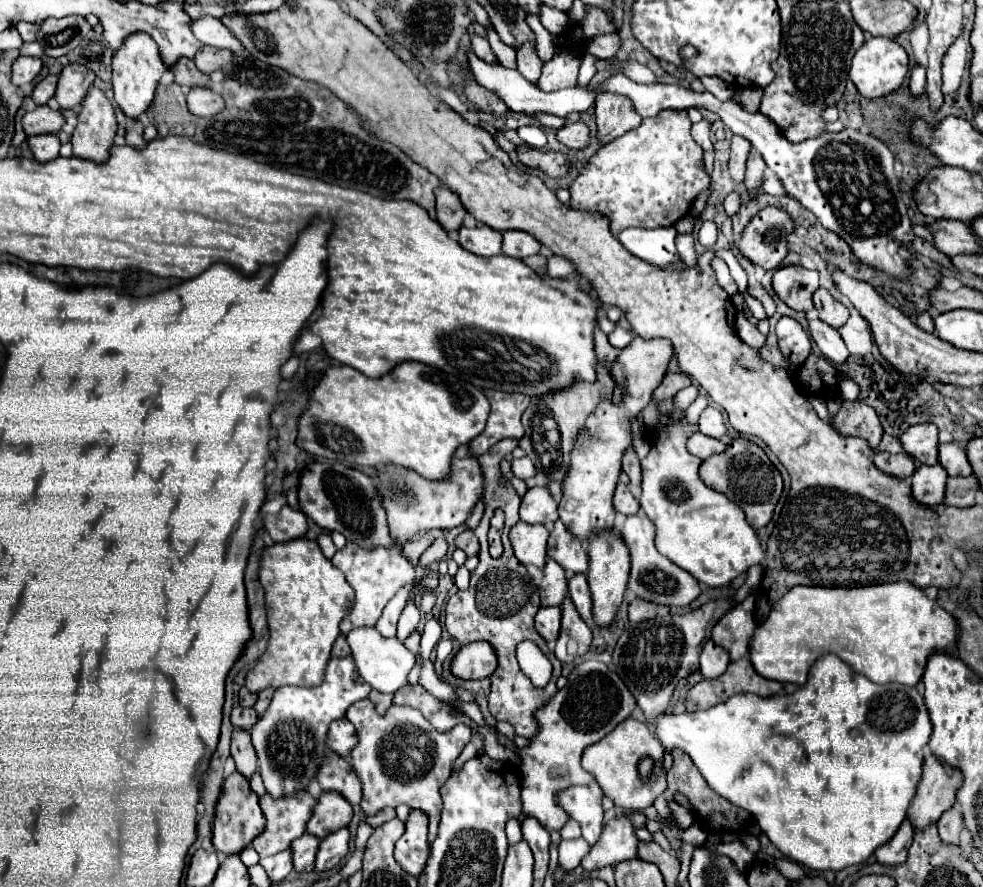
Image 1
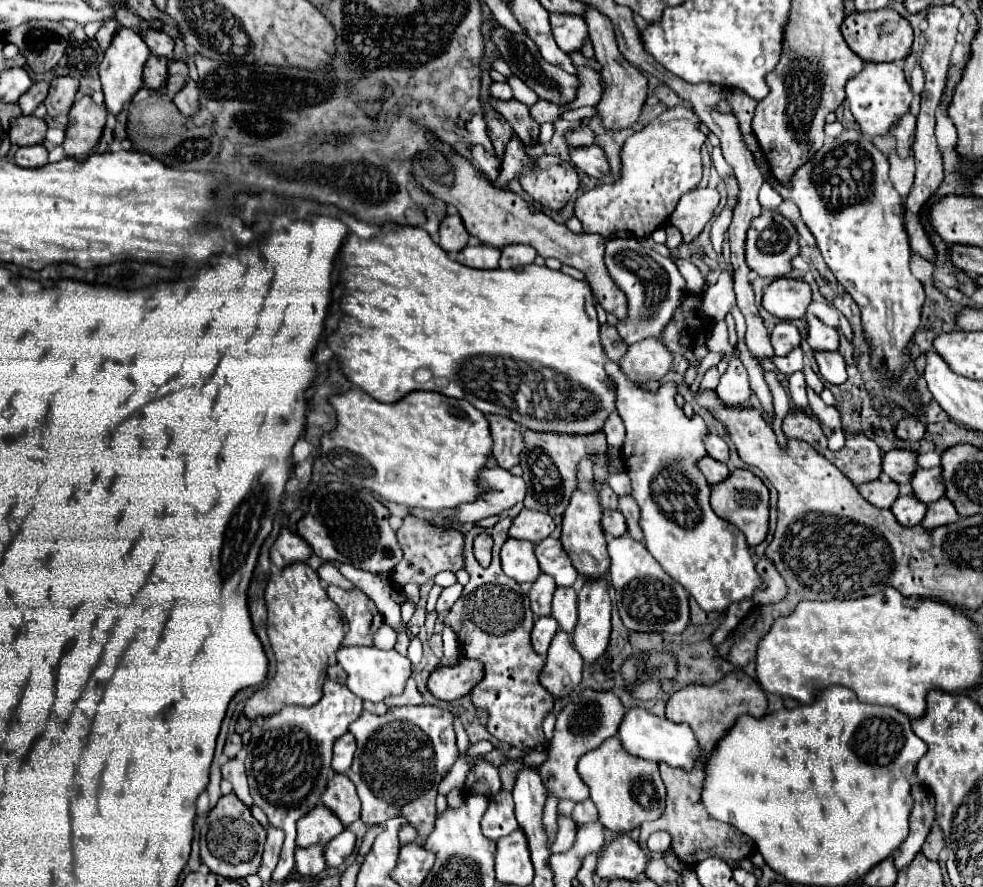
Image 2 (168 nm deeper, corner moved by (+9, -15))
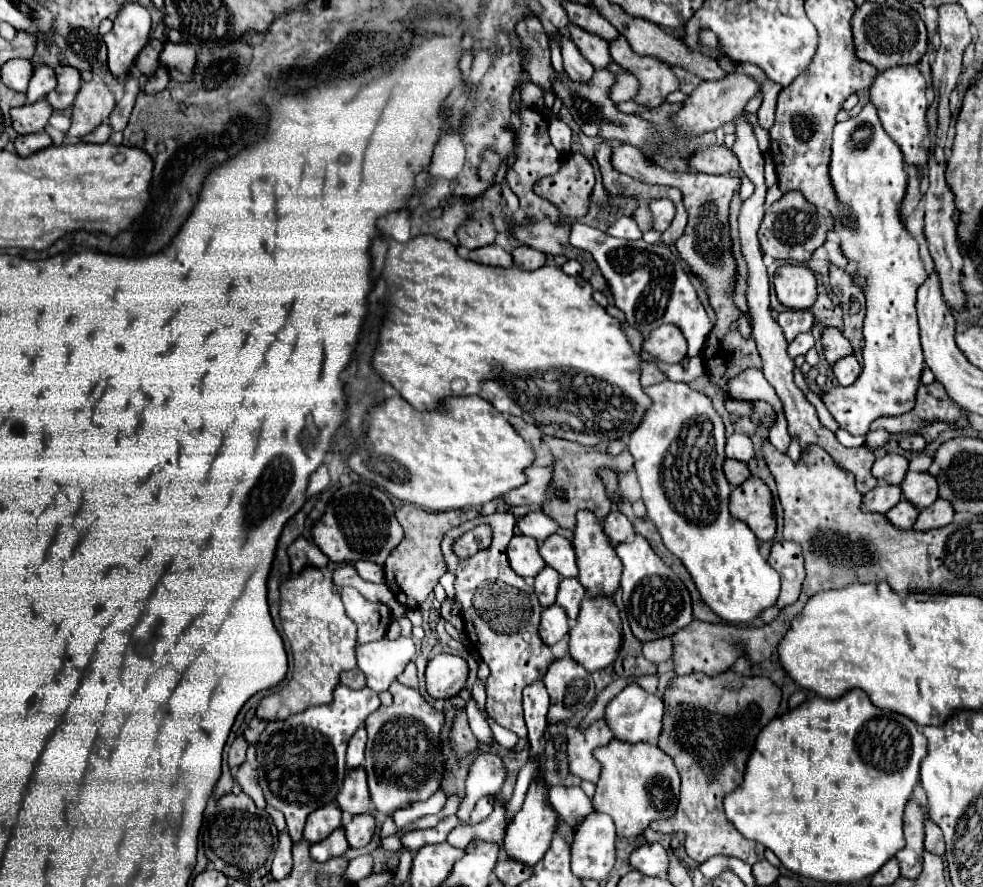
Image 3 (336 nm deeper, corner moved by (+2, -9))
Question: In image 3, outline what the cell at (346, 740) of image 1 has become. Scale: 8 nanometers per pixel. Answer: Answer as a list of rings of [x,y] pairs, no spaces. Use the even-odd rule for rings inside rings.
[[[360,727],[352,735],[352,739],[348,743],[348,753],[346,753],[346,763],[348,763],[350,769],[362,765],[362,761],[364,761],[364,749],[366,749],[366,739],[368,737],[366,737],[366,729],[364,727]]]

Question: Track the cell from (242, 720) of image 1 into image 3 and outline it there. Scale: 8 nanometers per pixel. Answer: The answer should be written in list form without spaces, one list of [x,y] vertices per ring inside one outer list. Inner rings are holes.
[[[238,737],[232,747],[230,747],[230,753],[228,753],[228,763],[230,763],[230,769],[238,769],[240,763],[244,763],[246,759],[246,749],[248,749],[248,743],[244,737]]]

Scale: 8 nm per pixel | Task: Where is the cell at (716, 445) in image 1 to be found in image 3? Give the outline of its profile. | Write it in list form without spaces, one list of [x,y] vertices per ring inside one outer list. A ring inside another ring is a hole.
[[[726,459],[726,463],[724,463],[724,473],[726,473],[726,479],[730,481],[732,487],[744,483],[744,481],[752,475],[746,463],[742,463],[742,461],[734,461],[734,459]]]

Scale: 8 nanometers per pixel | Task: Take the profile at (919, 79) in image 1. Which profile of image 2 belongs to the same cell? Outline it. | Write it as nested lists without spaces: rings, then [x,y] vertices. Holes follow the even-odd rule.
[[[907,111],[899,121],[897,127],[893,129],[895,139],[897,139],[897,155],[907,157],[909,149],[913,145],[913,135],[915,135],[915,115]]]

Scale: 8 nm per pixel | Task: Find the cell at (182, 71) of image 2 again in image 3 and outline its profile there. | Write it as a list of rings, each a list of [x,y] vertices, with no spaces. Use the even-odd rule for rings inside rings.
[[[164,67],[156,69],[156,73],[148,77],[148,81],[146,81],[146,85],[144,85],[144,93],[146,93],[146,95],[156,95],[156,93],[160,93],[162,89],[166,89],[168,79],[170,79],[170,75],[168,75],[168,71],[166,71]]]

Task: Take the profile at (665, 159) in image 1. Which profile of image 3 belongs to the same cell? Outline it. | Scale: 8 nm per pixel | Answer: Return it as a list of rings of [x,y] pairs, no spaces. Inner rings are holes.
[[[728,73],[724,81],[702,81],[696,91],[688,97],[684,107],[672,117],[674,123],[684,129],[688,135],[700,135],[704,131],[712,131],[732,121],[740,113],[744,113],[746,103],[760,93],[760,85],[746,73]]]

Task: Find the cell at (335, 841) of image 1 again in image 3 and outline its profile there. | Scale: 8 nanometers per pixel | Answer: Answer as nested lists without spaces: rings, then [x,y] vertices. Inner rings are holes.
[[[370,813],[354,815],[354,819],[344,827],[350,847],[364,847],[364,845],[368,845],[372,835],[374,835],[374,827],[376,827],[376,821],[374,821],[374,817]]]

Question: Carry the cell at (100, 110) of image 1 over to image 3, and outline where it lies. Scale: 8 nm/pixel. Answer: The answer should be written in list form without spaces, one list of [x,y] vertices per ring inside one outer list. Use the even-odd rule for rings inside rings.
[[[84,81],[72,105],[72,127],[68,135],[80,139],[92,133],[114,109],[114,95],[104,81]]]

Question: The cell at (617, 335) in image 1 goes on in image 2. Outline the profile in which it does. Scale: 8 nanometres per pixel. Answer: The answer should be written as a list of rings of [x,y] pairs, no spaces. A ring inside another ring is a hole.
[[[611,239],[605,245],[605,265],[629,301],[627,319],[617,323],[621,339],[631,345],[645,337],[659,337],[671,321],[673,311],[681,305],[679,299],[685,293],[685,279],[679,275],[675,263],[655,249],[643,247],[637,239]]]

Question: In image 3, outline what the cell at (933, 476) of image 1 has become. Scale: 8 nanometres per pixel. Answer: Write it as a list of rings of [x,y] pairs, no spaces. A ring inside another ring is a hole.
[[[906,499],[900,501],[892,511],[886,513],[886,519],[888,519],[896,529],[904,529],[904,531],[906,531],[906,529],[912,529],[916,517],[918,517],[918,509],[912,507]]]

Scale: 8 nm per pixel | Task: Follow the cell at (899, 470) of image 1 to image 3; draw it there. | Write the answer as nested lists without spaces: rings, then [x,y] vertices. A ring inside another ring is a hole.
[[[878,485],[876,489],[868,491],[862,499],[862,507],[868,513],[886,513],[902,499],[902,491],[896,485]]]

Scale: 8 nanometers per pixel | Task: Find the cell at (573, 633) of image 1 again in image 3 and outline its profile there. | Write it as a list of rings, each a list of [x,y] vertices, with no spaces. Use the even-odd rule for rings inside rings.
[[[572,657],[554,661],[544,677],[550,695],[548,723],[558,725],[572,719],[594,701],[594,679]]]

